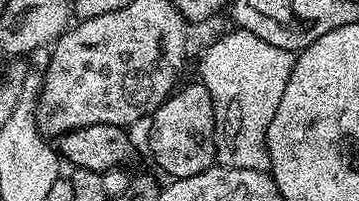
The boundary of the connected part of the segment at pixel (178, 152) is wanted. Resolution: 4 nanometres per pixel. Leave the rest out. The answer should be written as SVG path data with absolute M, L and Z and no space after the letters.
M201 83L183 84L174 92L149 118L150 153L154 161L167 173L167 178L191 177L200 175L200 171L208 171L216 163L216 139L214 128L214 104L212 95L208 95L208 87Z

